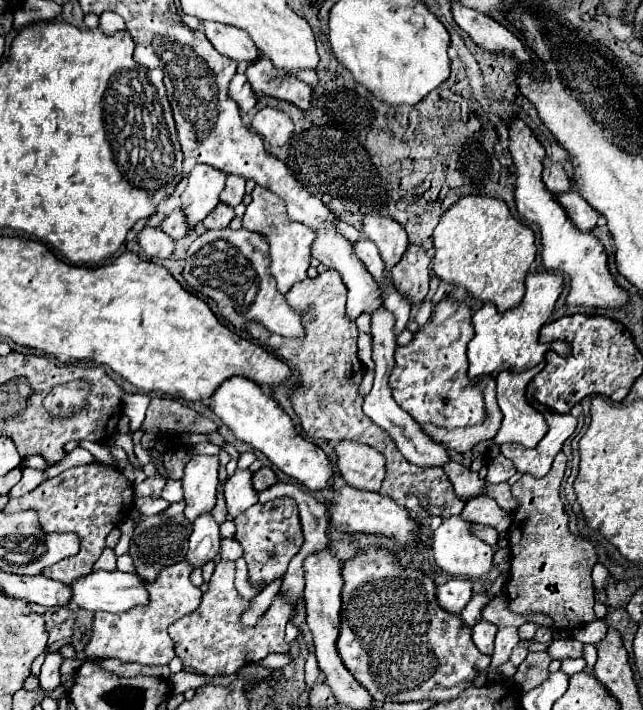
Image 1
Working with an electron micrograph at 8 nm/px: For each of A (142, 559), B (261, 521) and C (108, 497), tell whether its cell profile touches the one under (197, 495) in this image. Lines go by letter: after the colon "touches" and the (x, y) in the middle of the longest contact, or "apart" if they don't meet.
A: touches (184, 513)
B: apart
C: apart

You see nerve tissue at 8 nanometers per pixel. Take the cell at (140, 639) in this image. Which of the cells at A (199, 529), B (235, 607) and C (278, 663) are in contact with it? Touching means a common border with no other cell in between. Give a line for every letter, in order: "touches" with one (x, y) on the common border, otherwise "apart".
A: touches (189, 563)
B: touches (176, 621)
C: apart

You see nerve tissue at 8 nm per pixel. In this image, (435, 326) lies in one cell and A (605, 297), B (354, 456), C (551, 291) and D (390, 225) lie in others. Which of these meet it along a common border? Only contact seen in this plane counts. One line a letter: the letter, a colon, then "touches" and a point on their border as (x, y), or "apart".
A: apart
B: apart
C: touches (467, 356)
D: apart

